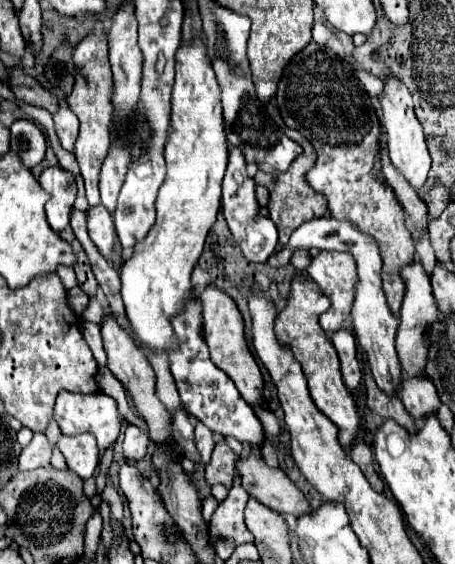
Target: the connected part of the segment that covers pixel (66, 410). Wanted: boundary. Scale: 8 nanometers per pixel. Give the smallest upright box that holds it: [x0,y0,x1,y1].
[55,391,121,453]

